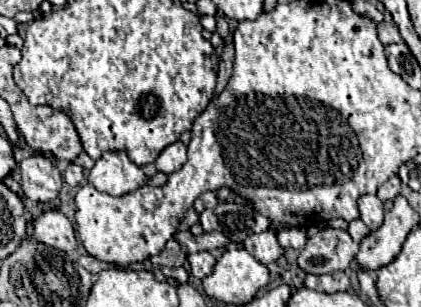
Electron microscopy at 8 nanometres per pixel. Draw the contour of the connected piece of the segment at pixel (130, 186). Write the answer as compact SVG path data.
M105 152L89 172L87 178L99 192L123 196L147 184L147 176L133 164L125 152Z

